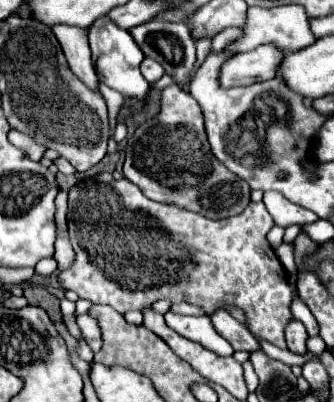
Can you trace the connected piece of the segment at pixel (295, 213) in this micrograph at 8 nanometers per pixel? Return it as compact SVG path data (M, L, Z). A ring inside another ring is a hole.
M266 191L264 193L264 205L266 205L268 213L272 215L272 219L278 227L306 225L306 223L314 223L318 219L318 215L314 215L312 211L308 211L308 209L288 201L288 199L284 199L276 191Z

